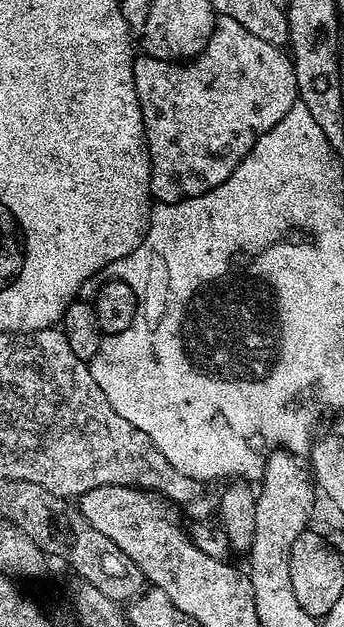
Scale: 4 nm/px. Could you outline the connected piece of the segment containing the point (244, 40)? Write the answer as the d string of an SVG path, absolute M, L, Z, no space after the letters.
M224 16L216 19L204 52L186 62L136 55L133 82L151 159L151 194L161 204L177 204L224 184L253 145L289 114L299 98L295 64L290 55L280 45L265 42L257 38L257 34L249 34L241 22L233 22L233 18Z

